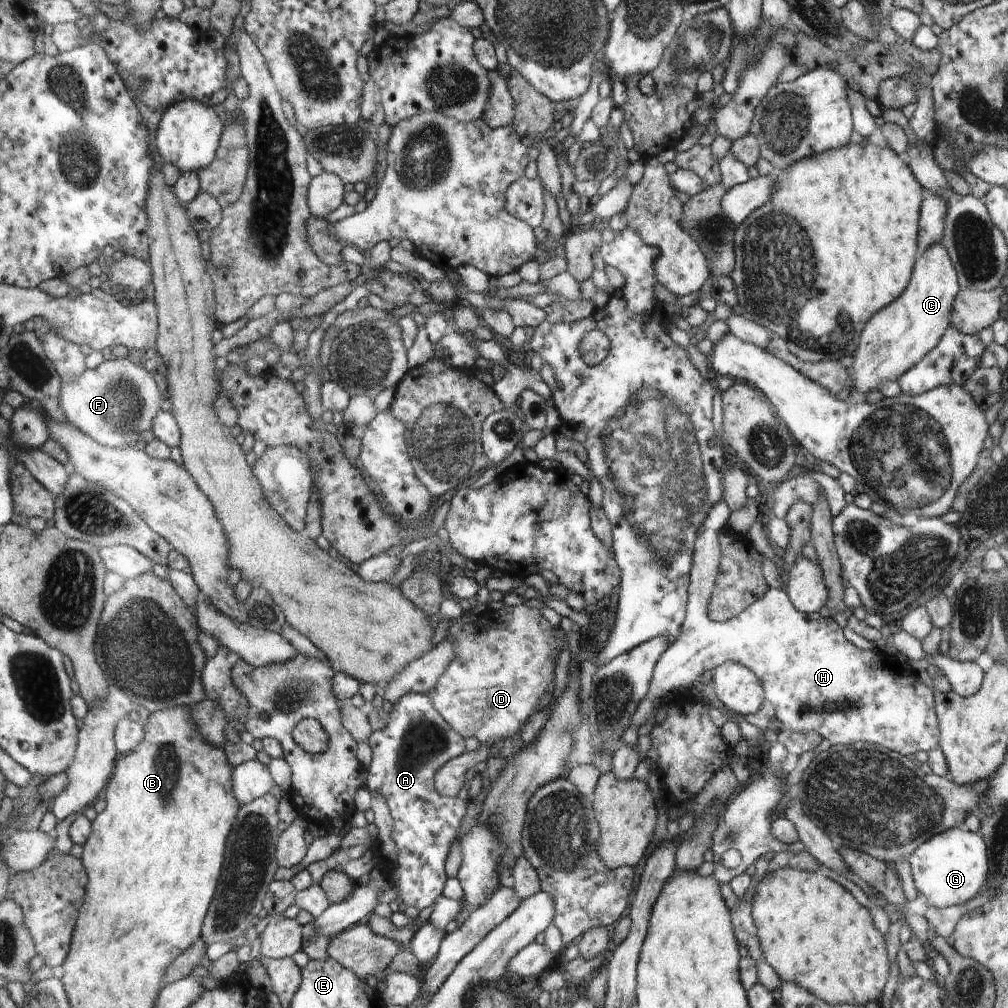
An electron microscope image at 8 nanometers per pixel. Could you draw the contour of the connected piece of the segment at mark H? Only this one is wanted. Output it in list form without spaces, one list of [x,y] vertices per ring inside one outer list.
[[[720,500],[718,504],[712,506],[708,516],[702,522],[700,532],[697,533],[696,545],[694,546],[696,552],[693,553],[693,568],[690,573],[688,610],[685,613],[685,622],[683,629],[681,630],[681,636],[677,638],[677,641],[674,642],[674,644],[670,644],[669,648],[665,650],[664,656],[657,661],[657,666],[654,669],[653,682],[650,685],[650,692],[646,693],[645,700],[642,701],[642,704],[638,706],[637,712],[634,713],[634,722],[630,722],[631,726],[638,726],[638,728],[640,728],[643,724],[646,724],[646,720],[654,714],[656,706],[668,696],[669,692],[692,688],[692,684],[694,684],[694,681],[698,676],[711,673],[714,669],[727,661],[741,663],[743,666],[749,667],[749,669],[757,675],[757,678],[760,679],[765,686],[766,700],[774,707],[775,720],[778,720],[780,724],[784,724],[784,728],[788,728],[792,731],[804,730],[804,732],[816,732],[816,734],[822,736],[822,739],[826,738],[832,745],[848,746],[857,743],[874,744],[876,746],[884,746],[897,752],[898,755],[906,756],[910,756],[910,754],[915,755],[917,752],[922,752],[922,750],[928,752],[928,750],[938,747],[940,745],[940,722],[936,712],[936,695],[914,672],[912,672],[910,668],[907,667],[905,660],[902,657],[892,656],[886,652],[883,653],[882,650],[874,652],[856,647],[850,641],[846,640],[846,637],[843,635],[843,626],[836,623],[836,620],[832,617],[822,617],[820,613],[804,614],[794,606],[785,590],[769,588],[768,592],[760,601],[756,601],[750,605],[749,608],[745,610],[744,614],[735,620],[728,622],[714,622],[713,619],[709,617],[710,597],[713,596],[714,585],[716,584],[716,578],[720,569],[720,538],[722,530],[727,528],[731,514],[732,511],[729,509],[729,506],[726,506],[726,503],[723,500]]]

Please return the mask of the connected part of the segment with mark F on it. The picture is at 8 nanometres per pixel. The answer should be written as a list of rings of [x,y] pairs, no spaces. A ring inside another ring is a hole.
[[[130,358],[104,361],[97,369],[86,370],[82,378],[63,383],[62,408],[68,421],[94,440],[110,448],[127,447],[154,428],[154,422],[162,411],[162,402],[168,397],[158,383],[155,373],[144,364],[135,364]]]

